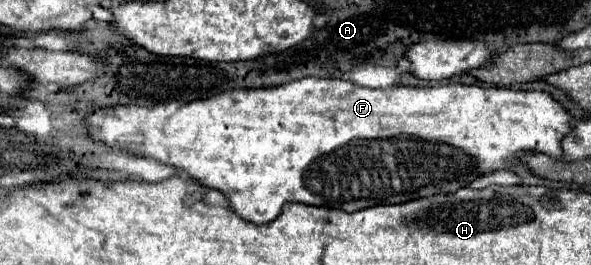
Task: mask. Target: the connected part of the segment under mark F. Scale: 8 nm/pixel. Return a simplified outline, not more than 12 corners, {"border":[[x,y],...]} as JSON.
{"border":[[301,78],[87,136],[243,220],[455,192],[561,152],[547,92]]}

